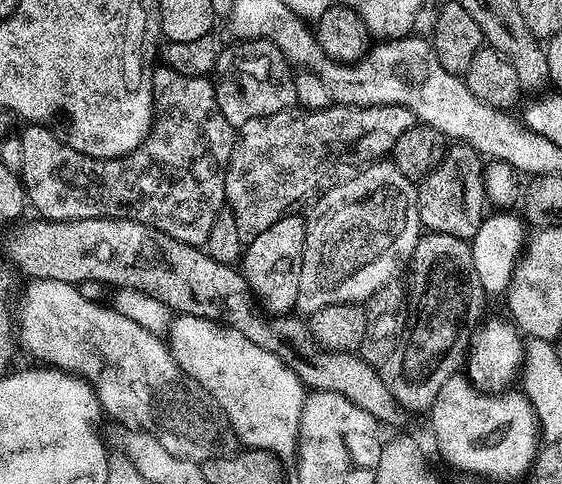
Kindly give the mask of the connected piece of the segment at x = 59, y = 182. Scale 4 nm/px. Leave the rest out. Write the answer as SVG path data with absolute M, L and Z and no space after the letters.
M159 64L155 74L153 70L150 75L149 82L155 92L155 120L151 133L134 152L128 154L125 158L90 158L76 152L66 141L59 142L58 136L53 131L46 130L46 125L24 125L23 135L19 138L19 166L17 165L17 170L23 179L23 189L27 192L30 209L32 211L35 209L39 213L36 215L40 219L64 222L65 220L81 220L82 218L124 218L125 220L140 222L146 226L152 226L153 229L165 232L169 237L190 246L200 248L205 246L206 241L209 240L209 232L213 227L213 222L217 219L219 210L225 206L225 172L235 147L236 127L231 126L229 120L225 120L225 116L221 116L221 108L217 104L217 96L215 95L215 83L210 77L185 76L181 72L177 72L174 66L170 64Z

